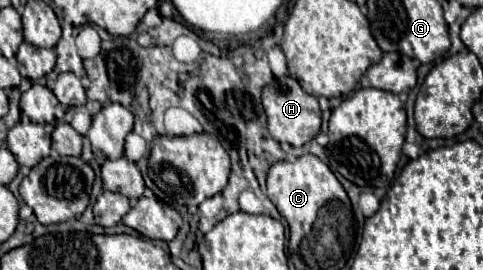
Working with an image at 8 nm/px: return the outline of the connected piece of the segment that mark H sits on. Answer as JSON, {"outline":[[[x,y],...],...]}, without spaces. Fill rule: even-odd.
{"outline":[[[286,75],[274,79],[270,85],[262,89],[262,105],[268,119],[268,131],[278,143],[290,143],[292,147],[302,147],[310,139],[314,139],[320,131],[320,107],[314,95],[308,95],[300,83]]]}

